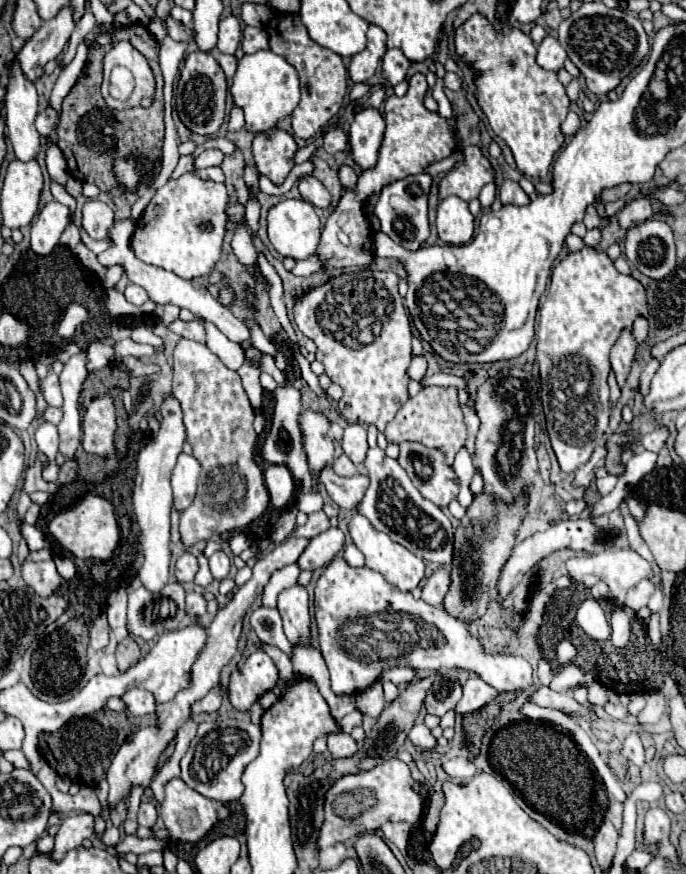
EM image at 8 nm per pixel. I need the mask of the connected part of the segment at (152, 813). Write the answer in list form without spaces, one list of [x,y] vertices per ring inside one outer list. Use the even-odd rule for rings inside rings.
[[[142,802],[138,810],[138,824],[152,828],[156,822],[156,806],[152,802]]]

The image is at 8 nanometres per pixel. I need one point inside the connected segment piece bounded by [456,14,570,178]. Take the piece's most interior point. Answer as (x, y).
(525, 104)

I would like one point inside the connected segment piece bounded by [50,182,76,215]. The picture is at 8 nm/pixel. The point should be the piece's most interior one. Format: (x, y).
(59, 192)

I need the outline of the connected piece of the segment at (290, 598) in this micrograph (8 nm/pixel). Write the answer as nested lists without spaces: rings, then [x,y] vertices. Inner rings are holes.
[[[294,584],[278,596],[278,612],[284,622],[284,632],[292,644],[310,642],[310,612],[308,592],[304,586]]]

